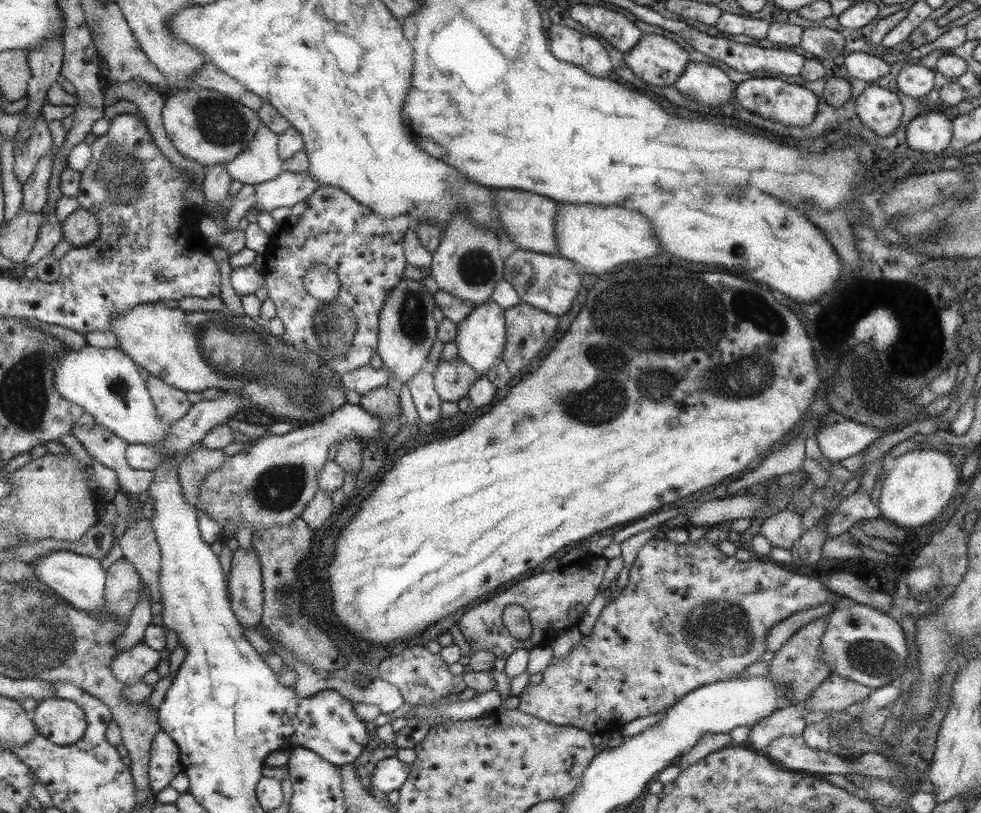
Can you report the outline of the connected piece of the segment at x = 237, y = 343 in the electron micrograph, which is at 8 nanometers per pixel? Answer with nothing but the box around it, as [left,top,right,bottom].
[112,303,345,425]

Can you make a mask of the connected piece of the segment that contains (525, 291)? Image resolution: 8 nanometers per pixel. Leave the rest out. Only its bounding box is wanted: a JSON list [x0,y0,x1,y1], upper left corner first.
[504,248,580,316]

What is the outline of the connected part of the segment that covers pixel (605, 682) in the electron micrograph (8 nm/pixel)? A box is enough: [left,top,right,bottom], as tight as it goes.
[517,538,842,736]

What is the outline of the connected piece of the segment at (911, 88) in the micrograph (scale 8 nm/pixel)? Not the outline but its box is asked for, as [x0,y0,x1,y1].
[896,63,935,100]

